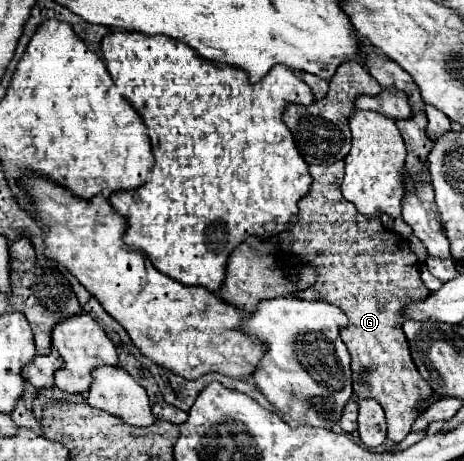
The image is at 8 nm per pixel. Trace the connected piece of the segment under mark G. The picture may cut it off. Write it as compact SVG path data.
M343 161L331 163L331 165L311 165L309 167L313 183L309 193L299 201L299 213L297 221L289 229L289 233L283 233L279 239L279 249L285 253L295 255L301 263L309 263L317 271L317 281L305 289L293 293L297 299L311 299L311 301L325 301L335 307L339 307L347 319L349 325L341 329L341 339L345 341L349 353L351 353L351 371L353 371L353 391L359 399L377 399L385 411L387 417L387 437L393 443L399 443L405 439L405 435L411 431L413 421L417 419L415 403L421 399L429 399L433 395L427 381L419 375L409 345L405 339L405 333L401 331L401 325L405 323L405 307L423 301L423 297L429 295L429 289L419 277L419 263L415 253L409 249L407 239L399 237L393 231L387 231L379 217L363 217L357 213L355 205L347 201L341 195L341 179L343 179Z

